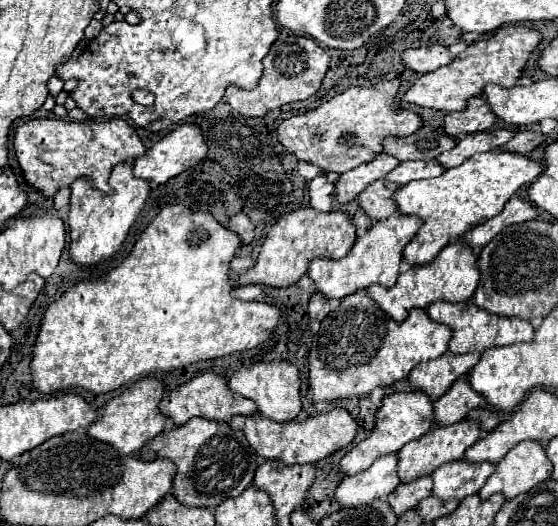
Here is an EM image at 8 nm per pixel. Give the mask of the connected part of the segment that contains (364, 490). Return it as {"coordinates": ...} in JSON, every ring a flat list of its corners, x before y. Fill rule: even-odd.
{"coordinates":[[395,453,379,457,367,471,345,477,335,491,337,503,343,507,361,507,373,499,391,495,401,483,397,477,397,461,399,457]]}

